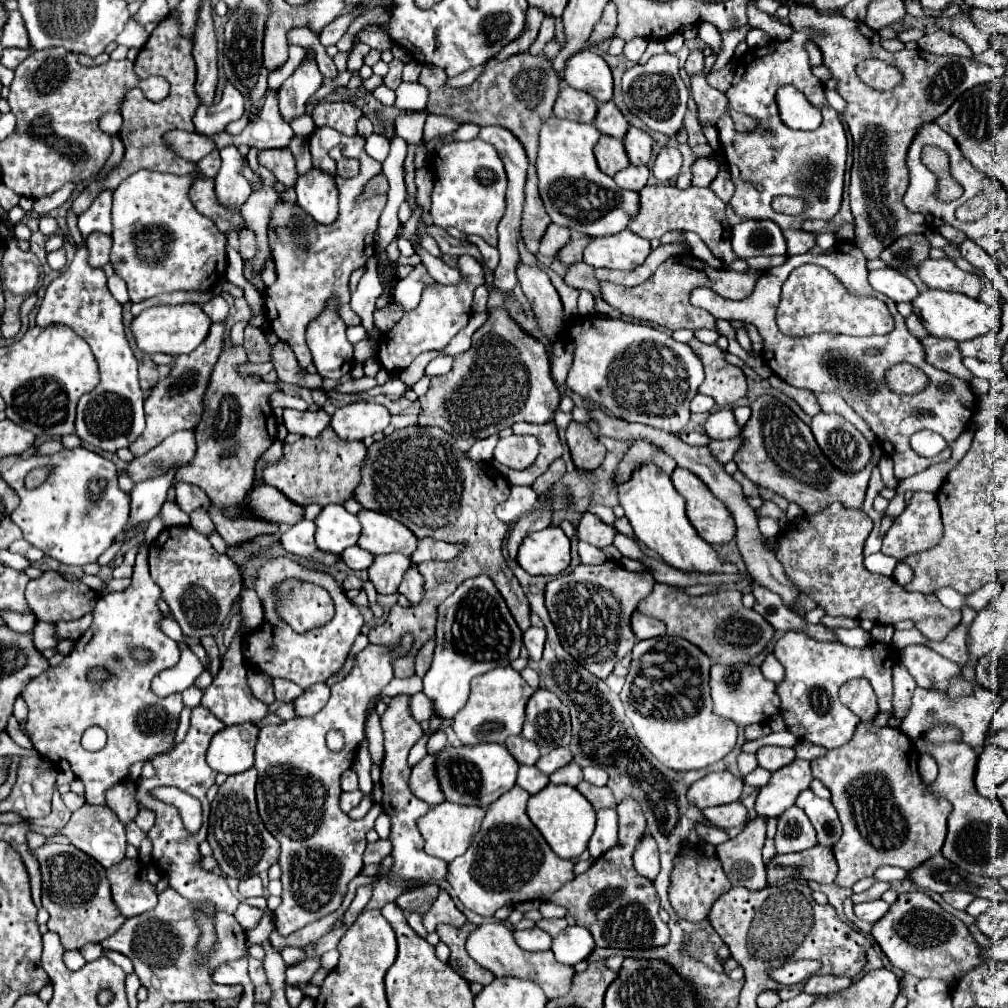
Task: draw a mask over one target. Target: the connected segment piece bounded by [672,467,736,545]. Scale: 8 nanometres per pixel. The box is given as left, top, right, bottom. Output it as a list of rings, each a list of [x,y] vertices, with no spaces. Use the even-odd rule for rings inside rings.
[[[676,467],[672,473],[676,491],[686,499],[686,515],[698,535],[716,545],[736,537],[736,523],[726,505],[710,493],[710,489],[688,469]]]

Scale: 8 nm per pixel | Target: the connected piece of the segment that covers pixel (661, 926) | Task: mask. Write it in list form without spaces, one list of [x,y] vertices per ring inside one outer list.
[[[632,797],[622,799],[616,805],[620,831],[618,841],[604,857],[598,857],[596,863],[574,881],[566,883],[550,899],[556,905],[568,909],[578,925],[584,925],[598,947],[630,947],[630,949],[648,949],[666,945],[670,937],[668,925],[658,917],[658,893],[646,877],[638,875],[632,863],[632,853],[640,843],[640,837],[646,835],[646,817],[640,809],[640,803]]]

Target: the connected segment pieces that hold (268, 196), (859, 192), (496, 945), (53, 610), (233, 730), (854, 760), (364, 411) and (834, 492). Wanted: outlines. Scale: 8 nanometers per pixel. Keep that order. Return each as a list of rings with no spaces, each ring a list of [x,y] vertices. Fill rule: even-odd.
[[[256,149],[248,151],[248,165],[256,173],[260,173],[260,177],[264,179],[264,187],[260,191],[254,191],[250,195],[250,199],[242,205],[242,217],[248,225],[248,229],[254,231],[256,239],[258,239],[258,255],[254,259],[250,259],[248,265],[252,265],[254,271],[262,271],[264,261],[268,257],[268,231],[266,229],[268,229],[270,213],[272,213],[272,207],[274,207],[278,195],[272,189],[274,175],[258,163],[258,151]]]
[[[792,5],[790,23],[794,29],[812,29],[812,41],[822,51],[822,65],[830,69],[836,79],[836,91],[846,101],[844,121],[854,139],[854,165],[850,181],[850,207],[856,221],[856,245],[864,251],[866,259],[878,259],[880,253],[898,237],[908,233],[924,233],[924,215],[912,213],[904,207],[902,197],[908,189],[908,147],[924,123],[936,121],[950,105],[968,89],[990,83],[1004,75],[1004,69],[994,69],[972,57],[932,55],[922,49],[886,51],[880,45],[878,33],[868,29],[862,21],[850,21],[842,15],[818,15],[812,7]],[[862,59],[882,59],[896,65],[904,73],[904,81],[892,91],[876,91],[864,85],[856,75],[856,63]]]
[[[500,921],[480,925],[476,931],[472,931],[468,941],[466,941],[466,949],[468,949],[468,955],[474,961],[478,961],[478,965],[492,971],[494,977],[530,979],[530,981],[534,981],[534,983],[538,983],[542,987],[542,991],[546,993],[548,999],[556,999],[556,997],[566,995],[570,985],[572,985],[572,977],[576,975],[574,967],[558,963],[550,949],[548,951],[536,951],[536,953],[520,949],[516,945],[516,941],[514,941],[514,933]]]
[[[46,571],[40,579],[32,579],[26,587],[26,601],[36,615],[36,619],[46,621],[46,623],[56,623],[56,621],[74,621],[80,619],[84,613],[94,609],[96,603],[96,593],[86,587],[80,581],[66,581],[60,577],[56,571]]]
[[[254,723],[232,725],[216,733],[208,749],[208,765],[224,775],[236,775],[248,771],[254,763],[254,747],[258,739],[258,727]]]
[[[852,679],[852,681],[844,683],[840,687],[840,703],[844,703],[852,713],[856,713],[860,717],[860,725],[856,727],[854,737],[846,745],[838,747],[838,749],[830,749],[824,757],[812,761],[812,775],[814,775],[814,779],[822,781],[830,789],[832,805],[836,807],[836,811],[840,815],[844,835],[832,849],[834,859],[838,863],[838,877],[834,883],[838,887],[850,889],[856,881],[870,877],[878,867],[896,865],[896,867],[910,871],[916,865],[922,865],[924,861],[928,861],[936,853],[940,853],[944,839],[946,839],[946,821],[952,811],[952,805],[950,805],[950,801],[946,801],[942,797],[934,797],[928,791],[930,785],[924,783],[918,773],[918,765],[916,765],[918,751],[916,751],[914,743],[910,743],[908,735],[904,735],[900,729],[892,729],[888,725],[874,729],[874,719],[878,717],[880,709],[876,703],[874,689],[872,689],[872,685],[868,685],[866,679]]]
[[[350,403],[332,415],[330,427],[342,439],[358,439],[372,437],[374,433],[384,431],[390,425],[390,413],[384,405],[378,403]]]
[[[768,395],[758,397],[750,407],[752,407],[752,417],[748,419],[742,431],[744,447],[734,457],[738,469],[750,481],[778,493],[790,503],[798,503],[806,513],[820,513],[824,511],[824,507],[836,501],[848,509],[862,507],[870,473],[878,463],[878,459],[884,455],[880,445],[872,447],[870,463],[864,469],[856,473],[844,473],[826,459],[810,427],[802,419],[798,419],[798,415],[794,415],[794,411],[784,403],[780,403],[776,397],[768,397]]]

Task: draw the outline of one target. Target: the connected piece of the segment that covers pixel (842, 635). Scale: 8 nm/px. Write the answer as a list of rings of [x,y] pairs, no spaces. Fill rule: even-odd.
[[[856,627],[856,629],[834,629],[840,643],[854,643],[856,647],[864,647],[868,643],[868,631]]]

